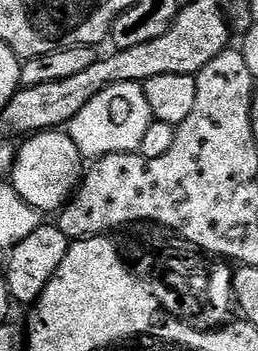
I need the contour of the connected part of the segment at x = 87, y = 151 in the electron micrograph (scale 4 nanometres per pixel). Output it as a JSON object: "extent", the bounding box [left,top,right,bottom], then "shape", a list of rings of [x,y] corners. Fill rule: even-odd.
{"extent":[69,83,151,161],"shape":[[[118,83],[97,93],[97,97],[93,97],[93,101],[89,101],[89,105],[71,119],[69,134],[79,152],[94,161],[103,155],[138,152],[151,122],[149,101],[145,101],[142,86],[138,83]]]}

